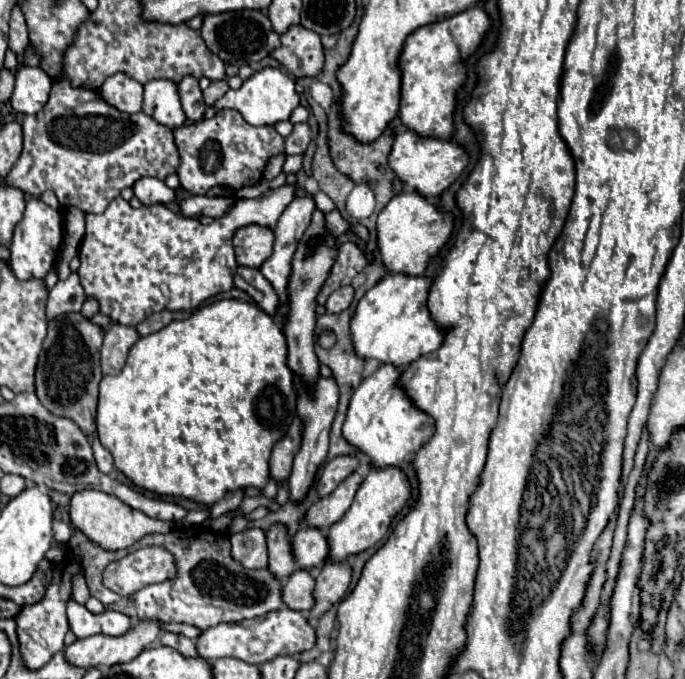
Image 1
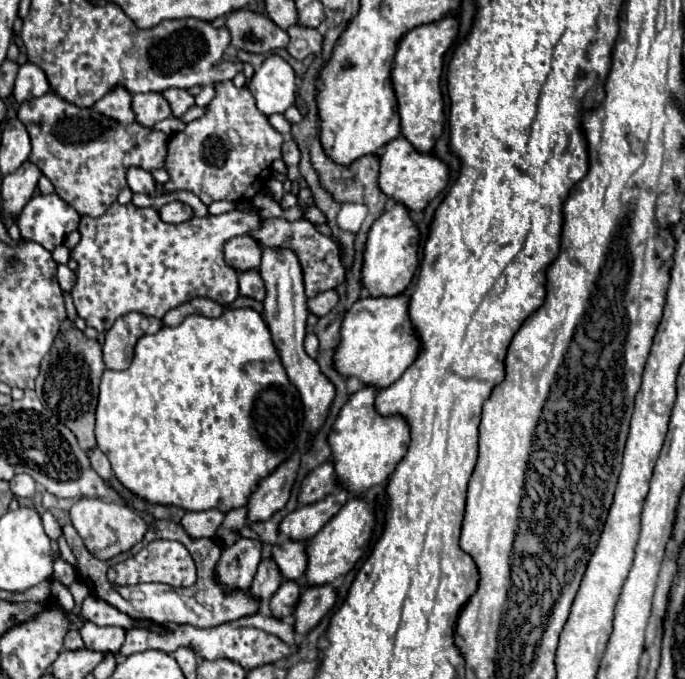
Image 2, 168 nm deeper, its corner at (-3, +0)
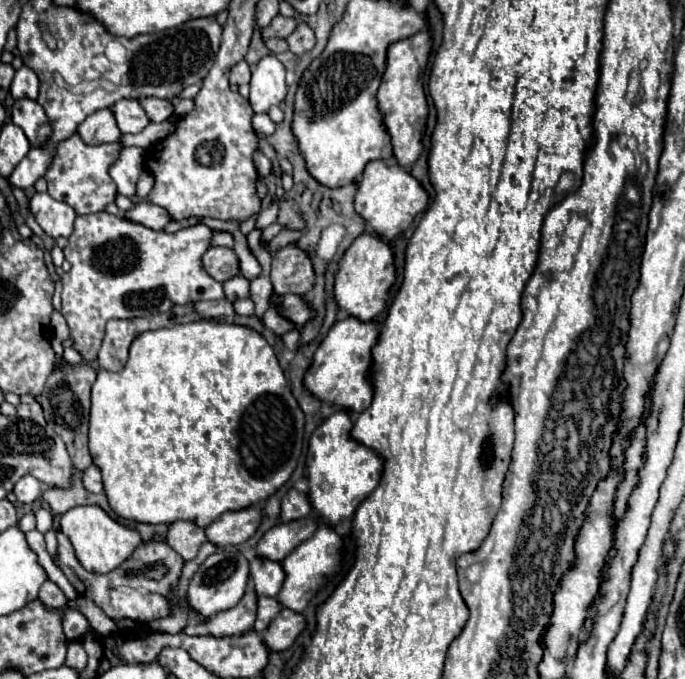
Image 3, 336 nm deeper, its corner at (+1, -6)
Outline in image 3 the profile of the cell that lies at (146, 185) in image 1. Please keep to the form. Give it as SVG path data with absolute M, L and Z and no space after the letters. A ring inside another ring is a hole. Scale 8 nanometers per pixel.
M123 148L119 158L111 164L109 174L113 182L117 184L117 192L123 196L135 196L135 184L141 172L145 170L143 166L143 150L141 148Z

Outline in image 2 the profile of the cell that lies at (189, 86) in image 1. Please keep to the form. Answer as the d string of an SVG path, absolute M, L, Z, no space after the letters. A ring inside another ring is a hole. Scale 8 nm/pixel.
M169 88L163 92L163 96L169 100L171 104L171 112L173 116L181 118L189 108L195 106L195 98L187 92L187 90L179 90L179 88Z

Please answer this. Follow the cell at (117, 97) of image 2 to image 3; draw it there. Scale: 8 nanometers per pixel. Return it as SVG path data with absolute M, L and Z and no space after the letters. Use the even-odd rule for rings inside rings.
M109 108L97 110L91 116L87 116L79 126L77 134L85 144L105 144L105 142L117 142L121 132L117 130L117 122L113 118L113 112Z

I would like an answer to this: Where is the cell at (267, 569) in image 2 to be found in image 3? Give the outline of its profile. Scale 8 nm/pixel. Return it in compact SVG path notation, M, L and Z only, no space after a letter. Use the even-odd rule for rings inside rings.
M247 592L241 602L227 612L221 612L207 622L197 622L187 626L183 632L193 634L193 636L215 636L215 638L225 638L225 636L241 636L253 626L253 610L255 608L255 594Z

